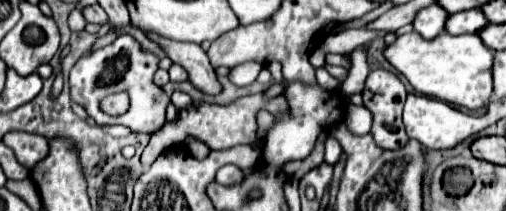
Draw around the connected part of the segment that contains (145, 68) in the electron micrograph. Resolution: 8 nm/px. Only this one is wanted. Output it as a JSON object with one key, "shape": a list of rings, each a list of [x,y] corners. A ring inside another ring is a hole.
{"shape":[[[122,34],[116,38],[116,42],[94,50],[94,54],[82,56],[74,64],[70,72],[70,98],[72,102],[84,106],[84,110],[96,124],[126,124],[134,132],[152,134],[154,130],[158,130],[158,126],[164,126],[166,106],[170,104],[170,96],[152,82],[158,64],[160,58],[156,54],[142,50],[140,42],[134,36]],[[114,92],[128,92],[130,96],[130,108],[122,116],[110,116],[100,108],[100,102]]]}

